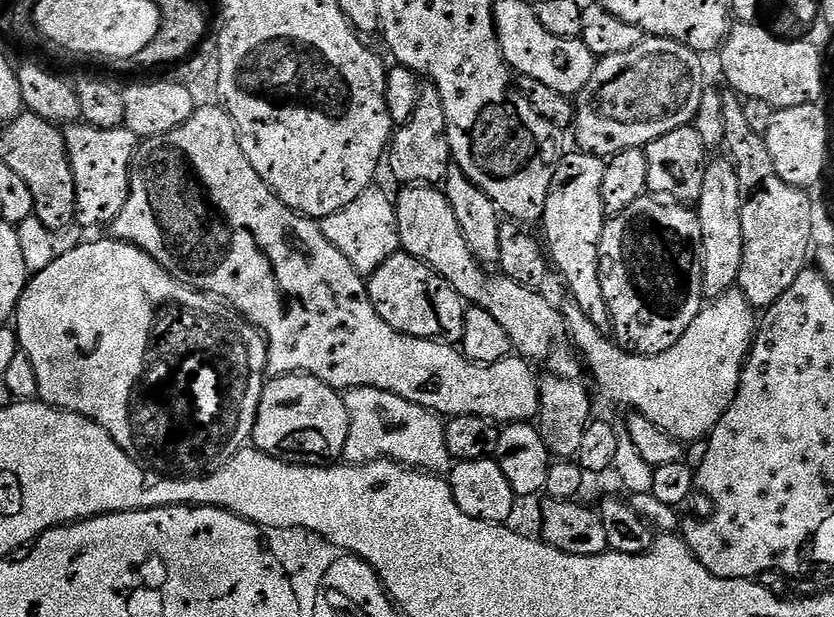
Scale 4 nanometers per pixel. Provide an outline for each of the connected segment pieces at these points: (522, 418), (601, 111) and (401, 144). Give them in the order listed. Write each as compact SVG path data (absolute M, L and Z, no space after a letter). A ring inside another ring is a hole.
M213 102L213 104L204 105L201 103L185 124L161 136L145 139L139 145L136 159L132 162L131 190L132 193L128 195L122 214L118 214L118 218L110 226L111 235L115 239L134 244L146 254L153 256L174 279L180 280L182 284L196 288L198 291L222 295L223 298L234 298L235 301L240 302L250 312L251 317L260 321L260 324L264 325L264 329L270 333L268 372L273 377L307 374L317 376L324 384L329 384L331 388L337 390L354 388L386 390L390 394L398 394L418 406L429 408L444 418L479 418L489 422L499 422L504 426L532 422L537 419L535 416L540 412L540 384L536 381L535 370L532 369L535 367L527 359L513 354L493 364L475 364L464 355L459 347L453 346L451 343L440 340L423 340L417 336L406 336L403 332L395 332L378 314L372 296L368 293L365 277L361 276L356 271L356 267L324 237L319 223L300 215L293 208L287 208L277 198L272 187L266 182L262 182L262 178L258 178L258 170L254 170L254 166L250 166L250 162L242 150L240 132L236 129L234 118L230 118L228 111L219 103Z
M645 38L641 44L634 46L634 50L630 50L626 54L599 57L590 82L574 100L574 129L576 128L576 140L580 143L577 144L579 151L589 152L592 156L601 158L611 158L631 148L644 148L647 145L653 144L655 140L662 138L662 134L670 134L670 130L689 127L695 121L706 91L706 85L704 85L704 64L700 60L703 60L701 53L696 52L692 48L687 48L679 40L665 40L663 38Z
M428 82L421 87L418 110L406 125L397 127L390 145L392 176L404 186L436 186L448 179L453 167L452 147L448 141L448 122L443 100L436 85Z

